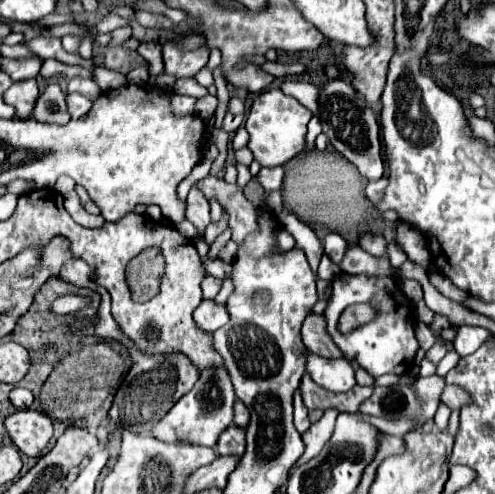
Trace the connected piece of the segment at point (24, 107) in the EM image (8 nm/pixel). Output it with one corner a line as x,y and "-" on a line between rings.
25,79
25,81
15,81
7,91
5,91
5,103
13,105
17,109
17,117
29,117
33,111
33,105
37,101
39,89
35,79

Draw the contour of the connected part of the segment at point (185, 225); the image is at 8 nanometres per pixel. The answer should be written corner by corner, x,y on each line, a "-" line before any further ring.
183,219
183,221
179,221
179,223
175,225
175,229
177,229
181,235
185,235
187,239
191,239
191,241
193,241
193,239
199,235
199,231
195,229
195,225
193,225
189,219

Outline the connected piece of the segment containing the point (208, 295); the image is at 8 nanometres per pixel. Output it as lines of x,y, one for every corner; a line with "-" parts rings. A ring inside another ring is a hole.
207,275
207,277
205,277
205,281
201,283
201,289
203,289
203,299
213,299
213,297
219,293
221,283
223,283
221,279

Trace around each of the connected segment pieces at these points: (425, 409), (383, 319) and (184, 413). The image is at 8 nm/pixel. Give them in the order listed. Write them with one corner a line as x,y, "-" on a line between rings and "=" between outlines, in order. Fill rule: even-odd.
419,377
413,387
395,385
395,387
377,387
375,393
359,407
359,411
385,417
385,419
401,419
413,417
417,427
425,425
433,419
441,391
445,387
443,377
=
341,273
333,279
333,293
329,305
325,309
327,329
333,341
345,355
353,355
357,363
373,377
381,377
387,373
403,375
413,365
415,353
419,349
419,341
415,339
415,311
411,301
407,301
399,283
389,277
367,277
367,275
347,275
-
355,303
369,303
377,309
377,317
367,325
353,329
351,333
341,333
337,329
339,315
345,307
=
223,365
207,367
201,371
201,377
195,383
195,387
173,405
173,409
163,417
163,421
159,421
153,427
151,433
157,435
157,439
165,441
189,441
195,445
213,447
217,443
219,433
227,429
233,421
233,405
235,405
235,393
229,371

